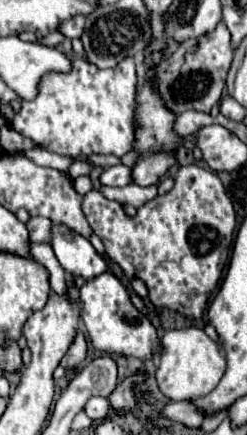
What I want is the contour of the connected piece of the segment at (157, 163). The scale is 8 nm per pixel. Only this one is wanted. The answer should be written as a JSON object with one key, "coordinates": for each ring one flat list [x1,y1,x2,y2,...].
{"coordinates":[[167,153,147,155,143,161,139,161,133,167,133,171,131,171,133,183,139,187,157,185,173,165,175,165,175,155,167,155]]}

